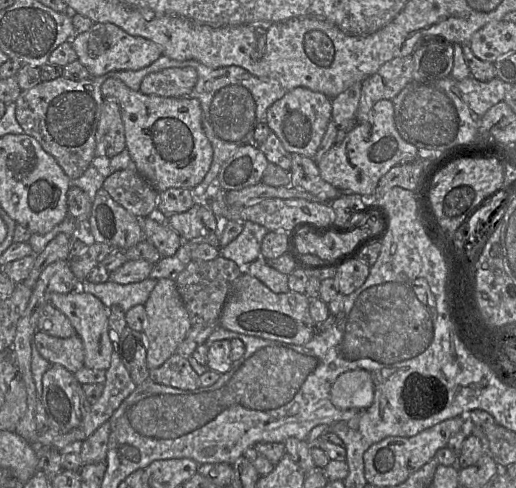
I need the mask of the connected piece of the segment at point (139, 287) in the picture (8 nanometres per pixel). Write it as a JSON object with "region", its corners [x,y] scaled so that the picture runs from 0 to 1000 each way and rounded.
{"region":[[[295,570],[242,584],[213,574],[186,582],[167,572],[155,578],[155,594],[190,611],[207,633],[229,627],[242,641],[264,625],[279,627],[302,580]]]}

